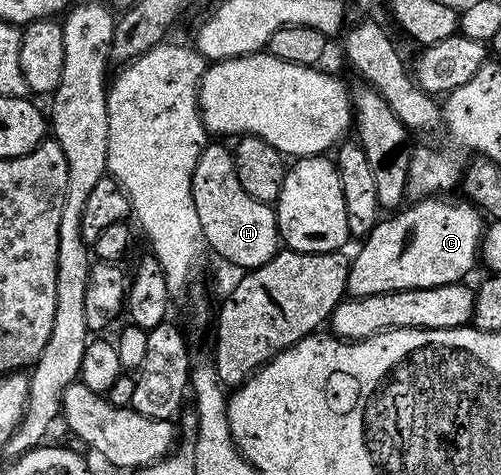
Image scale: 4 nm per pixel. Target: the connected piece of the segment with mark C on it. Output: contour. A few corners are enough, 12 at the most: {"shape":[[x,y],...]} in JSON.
{"shape":[[430,195],[379,220],[351,298],[457,285],[484,217]]}

